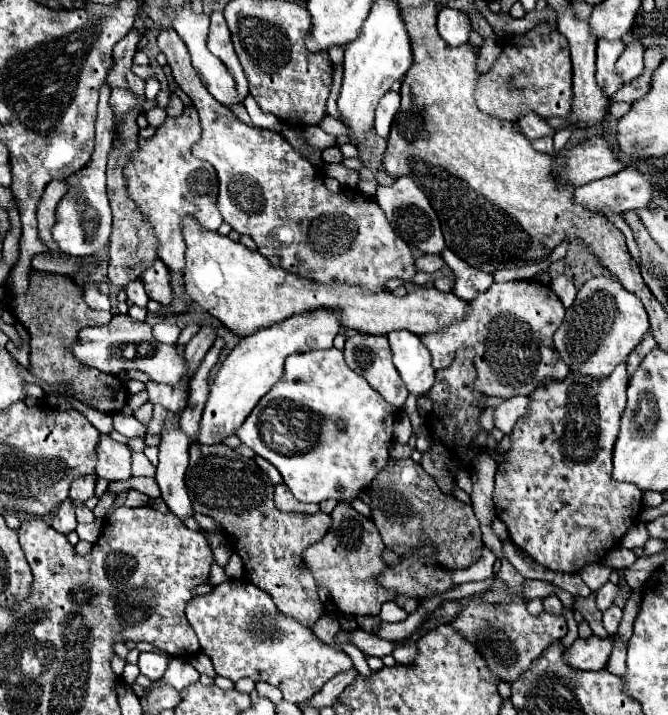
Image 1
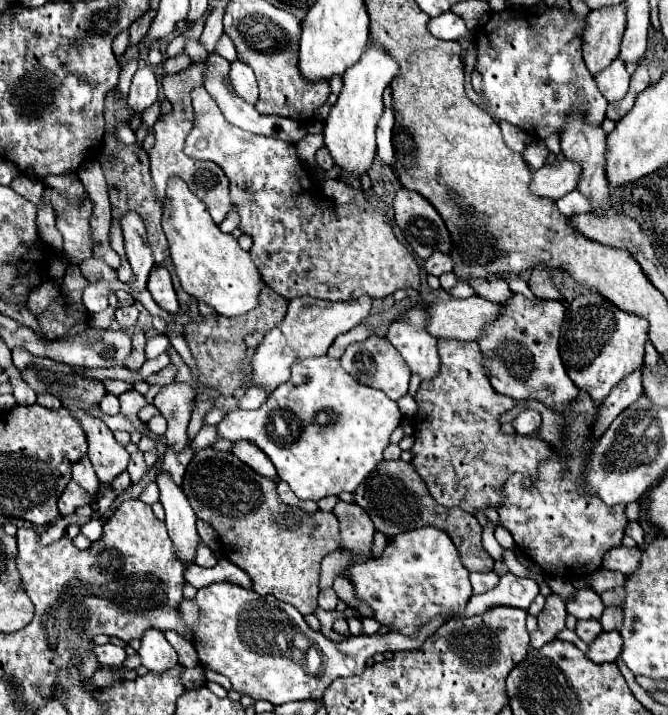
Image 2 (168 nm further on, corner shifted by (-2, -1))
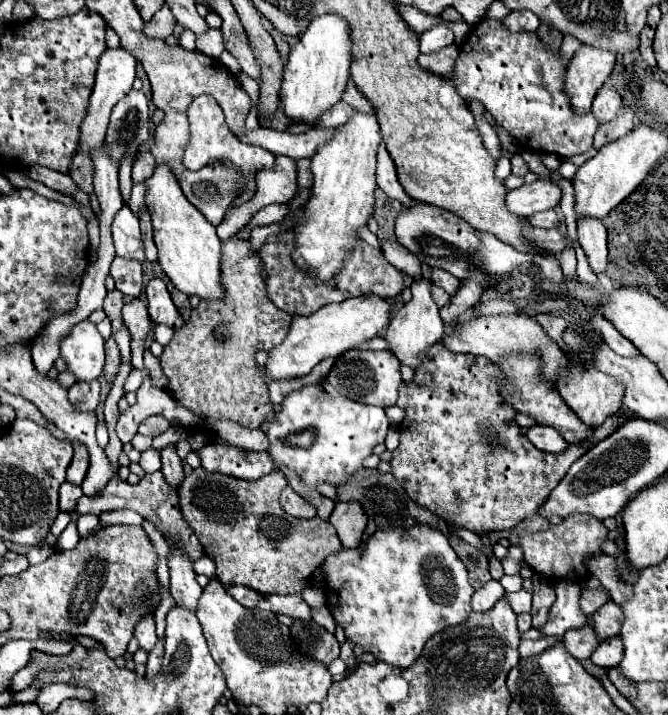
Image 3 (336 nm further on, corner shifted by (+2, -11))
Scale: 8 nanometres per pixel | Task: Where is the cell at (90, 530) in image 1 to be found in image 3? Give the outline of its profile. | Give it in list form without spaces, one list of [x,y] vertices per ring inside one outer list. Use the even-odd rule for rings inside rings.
[[[82,515],[78,519],[80,537],[88,537],[92,531],[96,531],[96,527],[98,527],[98,517],[96,515]]]

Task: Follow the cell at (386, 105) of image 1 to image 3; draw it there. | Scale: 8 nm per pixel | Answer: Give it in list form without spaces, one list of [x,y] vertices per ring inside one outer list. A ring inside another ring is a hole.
[[[380,143],[380,147],[378,147],[378,169],[376,169],[376,181],[378,181],[378,187],[380,187],[388,197],[398,199],[402,205],[404,205],[404,203],[412,203],[412,197],[408,197],[406,191],[402,189],[402,185],[398,183],[394,161],[390,159],[390,155],[388,155],[384,143]]]

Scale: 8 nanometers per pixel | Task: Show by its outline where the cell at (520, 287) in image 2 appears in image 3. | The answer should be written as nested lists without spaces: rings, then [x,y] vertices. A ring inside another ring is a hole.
[[[538,314],[536,315],[537,321],[545,329],[545,332],[552,338],[563,352],[566,353],[566,344],[562,339],[562,333],[567,326],[566,321],[558,316],[550,316],[547,314]]]

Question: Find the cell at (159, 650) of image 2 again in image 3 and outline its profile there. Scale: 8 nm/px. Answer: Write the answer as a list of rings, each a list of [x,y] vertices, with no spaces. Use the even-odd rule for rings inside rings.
[[[150,615],[150,617],[144,617],[144,619],[136,625],[134,637],[138,639],[140,649],[144,649],[146,653],[152,651],[152,647],[154,647],[156,641],[158,641],[158,637],[156,637],[156,633],[154,633],[154,617],[152,617],[152,615]]]

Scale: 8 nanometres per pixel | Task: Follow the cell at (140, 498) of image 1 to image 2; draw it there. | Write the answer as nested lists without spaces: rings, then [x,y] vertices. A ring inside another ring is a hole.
[[[138,451],[138,453],[134,453],[134,455],[132,455],[130,465],[128,465],[128,469],[126,469],[126,471],[130,473],[130,479],[132,479],[134,483],[138,483],[138,481],[140,481],[140,479],[146,475],[148,467],[146,467],[146,463],[144,463],[142,451]]]

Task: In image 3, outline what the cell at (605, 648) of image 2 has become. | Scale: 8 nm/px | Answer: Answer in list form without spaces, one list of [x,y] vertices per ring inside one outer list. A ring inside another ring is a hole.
[[[610,637],[606,641],[600,641],[598,649],[592,653],[592,663],[598,665],[598,667],[604,667],[604,669],[612,669],[620,663],[624,655],[624,647],[620,643],[620,637]]]

